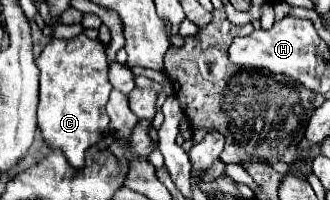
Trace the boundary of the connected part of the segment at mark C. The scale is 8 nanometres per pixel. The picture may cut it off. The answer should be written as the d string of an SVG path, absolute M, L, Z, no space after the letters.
M84 33L72 39L52 39L36 59L40 69L38 127L46 143L62 149L72 167L84 165L84 153L108 131L106 101L112 91L104 47Z

